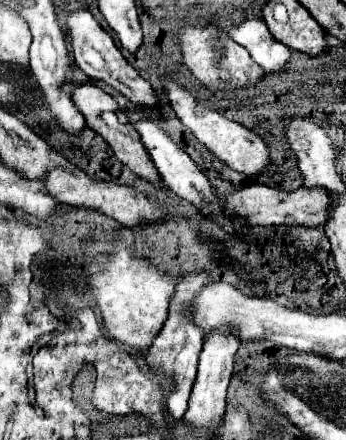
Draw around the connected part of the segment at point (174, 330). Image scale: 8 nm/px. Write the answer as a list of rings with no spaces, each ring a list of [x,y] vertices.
[[[198,272],[198,274],[188,274],[184,276],[178,286],[176,292],[170,300],[170,310],[168,310],[168,320],[164,322],[162,330],[158,332],[158,336],[154,338],[152,346],[148,348],[148,364],[154,368],[162,368],[164,372],[168,372],[174,380],[174,390],[168,396],[168,412],[174,418],[182,418],[186,408],[188,408],[188,398],[190,398],[190,390],[196,378],[196,366],[198,366],[198,356],[202,350],[202,340],[204,340],[204,332],[200,326],[196,326],[196,322],[192,320],[192,304],[194,298],[198,296],[198,292],[210,282],[210,272]]]

